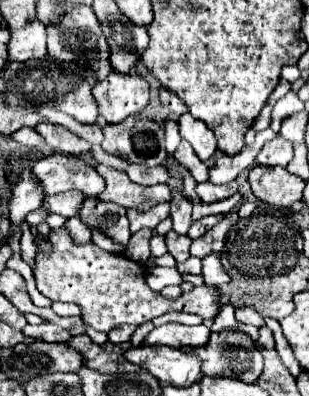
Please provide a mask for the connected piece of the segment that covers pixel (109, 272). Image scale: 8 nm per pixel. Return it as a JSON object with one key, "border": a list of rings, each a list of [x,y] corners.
{"border":[[[64,228],[52,230],[46,238],[52,242],[54,252],[50,256],[44,256],[42,252],[36,254],[34,278],[36,278],[38,290],[54,302],[78,304],[82,310],[84,324],[92,326],[94,330],[110,332],[120,324],[140,326],[168,310],[196,314],[204,320],[216,316],[216,310],[218,310],[216,290],[210,286],[200,286],[190,292],[184,292],[180,300],[168,300],[146,286],[144,282],[146,270],[142,264],[132,262],[130,258],[120,254],[108,254],[100,250],[96,244],[76,246]]]}

